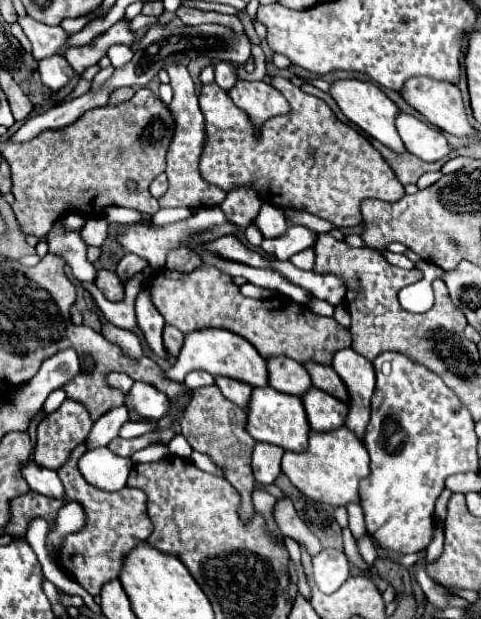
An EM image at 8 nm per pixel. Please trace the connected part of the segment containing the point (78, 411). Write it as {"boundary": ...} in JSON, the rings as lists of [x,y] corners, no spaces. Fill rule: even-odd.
{"boundary":[[[65,399],[53,415],[39,423],[33,459],[47,469],[53,469],[53,465],[59,467],[69,457],[71,449],[85,441],[91,425],[93,421],[85,407]]]}

